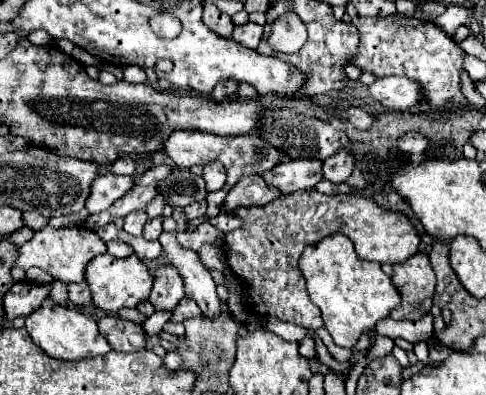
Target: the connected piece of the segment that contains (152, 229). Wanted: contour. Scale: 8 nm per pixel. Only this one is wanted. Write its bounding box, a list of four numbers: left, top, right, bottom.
[143,217,163,241]

